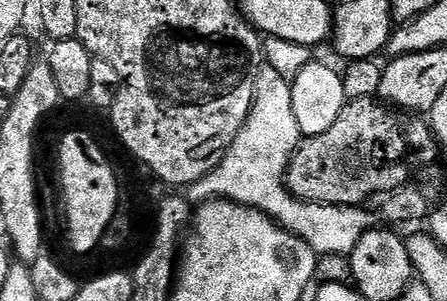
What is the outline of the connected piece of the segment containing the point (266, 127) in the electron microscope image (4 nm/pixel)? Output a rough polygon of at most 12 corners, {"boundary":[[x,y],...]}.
{"boundary":[[263,66],[221,163],[185,188],[255,207],[319,256],[349,256],[370,209],[286,188],[304,135],[291,80]]}

